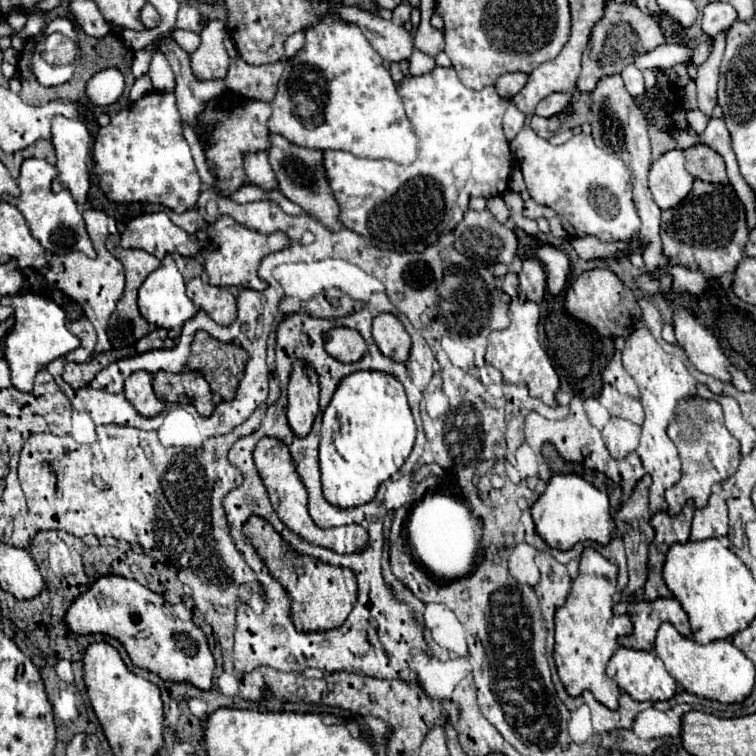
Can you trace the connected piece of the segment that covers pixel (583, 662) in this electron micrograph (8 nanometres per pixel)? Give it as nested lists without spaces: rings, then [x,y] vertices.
[[[587,547],[583,551],[583,555],[581,555],[581,561],[579,561],[579,575],[571,583],[571,593],[567,595],[567,601],[555,613],[555,655],[553,655],[553,659],[555,659],[555,665],[557,665],[559,679],[565,685],[565,691],[569,695],[577,697],[581,691],[587,689],[587,691],[591,691],[595,695],[597,701],[601,701],[609,709],[617,709],[619,687],[617,687],[617,683],[613,679],[607,677],[605,665],[609,663],[609,657],[619,647],[617,637],[619,635],[630,635],[631,631],[633,631],[633,623],[629,621],[627,615],[615,616],[611,611],[611,607],[613,607],[611,597],[615,593],[615,585],[617,585],[617,565],[607,561],[595,549]]]

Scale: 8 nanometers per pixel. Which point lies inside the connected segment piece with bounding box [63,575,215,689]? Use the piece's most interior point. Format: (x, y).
(176, 650)

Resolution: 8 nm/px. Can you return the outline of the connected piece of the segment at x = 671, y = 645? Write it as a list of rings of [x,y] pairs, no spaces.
[[[663,623],[657,631],[655,653],[665,663],[665,669],[687,693],[715,699],[719,703],[741,703],[753,689],[755,665],[727,639],[699,645],[689,637],[683,637],[671,623]]]

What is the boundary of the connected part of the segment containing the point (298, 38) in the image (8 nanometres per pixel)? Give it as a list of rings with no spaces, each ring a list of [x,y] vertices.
[[[303,31],[293,33],[293,35],[285,41],[285,57],[291,59],[293,55],[297,55],[297,51],[301,51],[303,43],[305,43],[305,33],[303,33]]]

